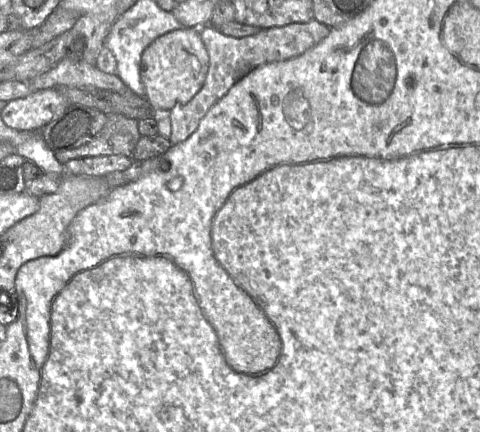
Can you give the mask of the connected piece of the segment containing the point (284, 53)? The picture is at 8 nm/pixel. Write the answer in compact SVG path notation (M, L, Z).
M314 18L312 20L310 20L309 22L291 23L291 24L284 25L284 26L262 29L257 34L242 37L242 38L236 38L236 37L227 36L225 34L222 34L217 28L215 28L215 27L213 27L211 25L205 25L205 26L199 28L201 39L202 39L202 41L203 41L206 49L207 49L208 55L209 55L209 68L208 68L208 72L207 72L207 76L206 76L206 79L204 81L204 84L203 84L202 88L195 94L195 96L190 101L188 101L187 103L176 105L168 113L159 113L159 114L167 114L169 116L169 118L170 118L170 121L171 121L171 136L169 137L169 139L170 139L172 145L177 145L177 144L185 141L197 129L197 127L200 124L200 121L207 114L209 109L218 100L220 100L229 91L229 89L234 84L236 84L240 79L242 79L244 76L246 76L253 69L257 68L260 65L264 65L264 64L267 64L267 63L276 62L276 61L283 61L283 60L288 60L288 59L297 57L297 56L303 54L304 52L306 52L307 50L311 49L312 47L316 46L319 42L321 42L324 38L326 38L329 35L330 31L331 31L330 27L328 27L327 25L324 25L323 23L318 22Z

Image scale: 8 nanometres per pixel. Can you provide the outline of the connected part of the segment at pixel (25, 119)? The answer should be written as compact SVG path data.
M49 88L7 102L1 117L8 127L18 131L40 131L69 106L58 88Z

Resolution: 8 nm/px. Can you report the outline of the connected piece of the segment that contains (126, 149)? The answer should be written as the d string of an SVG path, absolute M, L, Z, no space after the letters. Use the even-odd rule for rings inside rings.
M106 114L107 121L92 141L78 148L55 154L62 165L73 159L97 156L124 155L132 156L141 135L138 131L138 120L122 114Z

